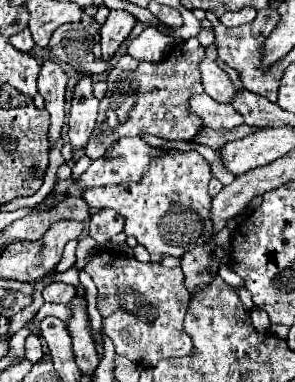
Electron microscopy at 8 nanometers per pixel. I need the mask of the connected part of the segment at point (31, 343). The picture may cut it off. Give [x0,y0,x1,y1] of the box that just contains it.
[25,336,43,362]

